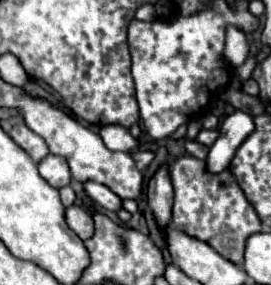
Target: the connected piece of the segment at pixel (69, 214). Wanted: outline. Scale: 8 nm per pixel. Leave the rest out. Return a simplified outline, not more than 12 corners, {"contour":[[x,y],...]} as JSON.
{"contour":[[78,205],[66,209],[68,227],[88,239],[94,231],[92,217]]}

